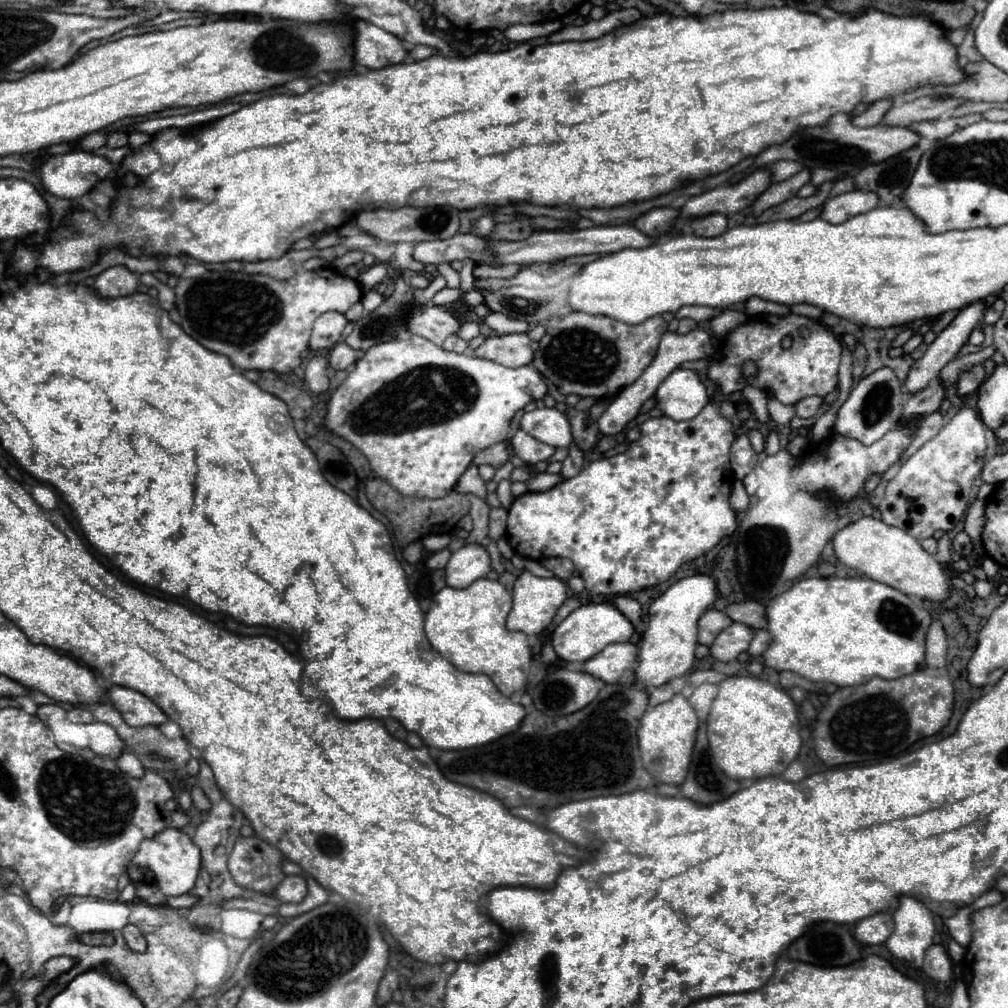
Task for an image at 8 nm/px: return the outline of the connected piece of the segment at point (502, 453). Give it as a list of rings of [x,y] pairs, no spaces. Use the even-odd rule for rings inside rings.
[[[495,444],[495,446],[491,446],[491,448],[481,450],[481,452],[475,456],[473,464],[475,464],[475,466],[491,464],[493,468],[499,468],[499,466],[503,466],[507,460],[509,460],[507,446],[505,446],[505,444]]]

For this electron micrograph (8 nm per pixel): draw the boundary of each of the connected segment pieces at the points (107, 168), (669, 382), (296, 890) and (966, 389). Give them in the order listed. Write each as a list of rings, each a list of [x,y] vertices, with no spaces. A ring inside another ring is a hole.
[[[103,146],[97,152],[93,152],[93,154],[89,154],[89,152],[67,152],[67,154],[61,154],[61,156],[51,156],[41,166],[41,182],[43,182],[43,188],[49,194],[59,196],[59,198],[67,198],[67,200],[79,198],[79,196],[87,194],[99,180],[107,178],[109,172],[113,172],[113,166],[117,166],[127,152],[129,152],[127,146],[113,148],[113,150],[107,148],[107,146]],[[95,154],[99,154],[99,156],[95,156]]]
[[[677,368],[657,388],[657,408],[673,420],[691,420],[709,402],[707,388],[695,370]]]
[[[287,876],[273,894],[279,896],[281,902],[301,902],[307,894],[307,882],[301,876]]]
[[[973,366],[971,370],[963,372],[957,380],[957,386],[959,386],[959,394],[973,394],[981,382],[983,382],[983,376],[985,376],[985,368],[983,366]]]

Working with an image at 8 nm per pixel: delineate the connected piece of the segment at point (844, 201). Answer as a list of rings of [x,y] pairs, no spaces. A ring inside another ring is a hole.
[[[859,190],[845,192],[845,194],[829,198],[823,204],[819,216],[831,224],[841,224],[849,220],[851,216],[869,212],[877,204],[879,204],[879,196],[875,196],[875,192],[859,192]]]

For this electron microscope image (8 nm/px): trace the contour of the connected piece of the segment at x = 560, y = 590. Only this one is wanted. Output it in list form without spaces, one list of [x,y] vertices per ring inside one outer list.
[[[523,572],[513,586],[513,608],[507,616],[507,628],[519,630],[523,634],[543,634],[545,628],[551,624],[559,606],[567,600],[567,584],[559,578],[539,578],[531,572]]]

